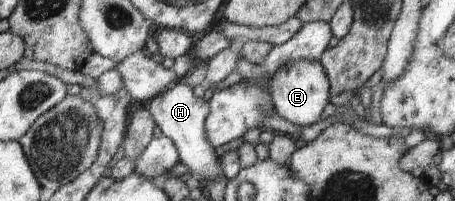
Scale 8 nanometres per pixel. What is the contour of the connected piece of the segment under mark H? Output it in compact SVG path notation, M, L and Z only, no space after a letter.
M180 82L174 88L168 88L162 94L152 97L146 108L153 117L155 126L162 130L162 135L172 140L180 162L188 167L191 175L204 180L206 185L224 175L224 168L220 164L221 156L217 154L214 144L206 140L204 131L204 124L209 114L209 102L194 96L192 88Z

